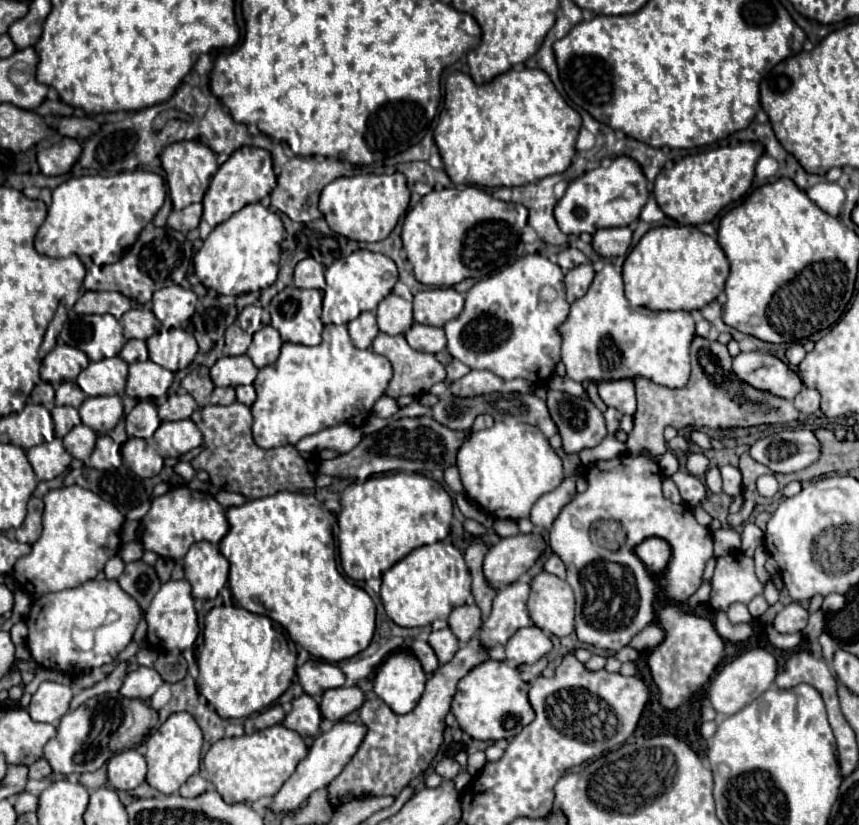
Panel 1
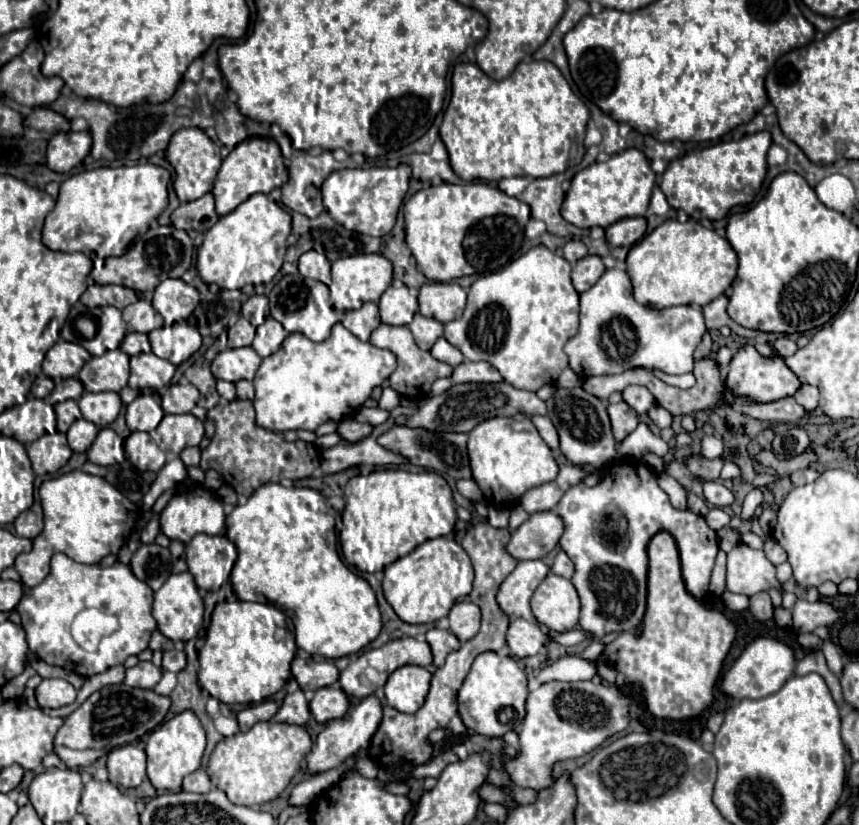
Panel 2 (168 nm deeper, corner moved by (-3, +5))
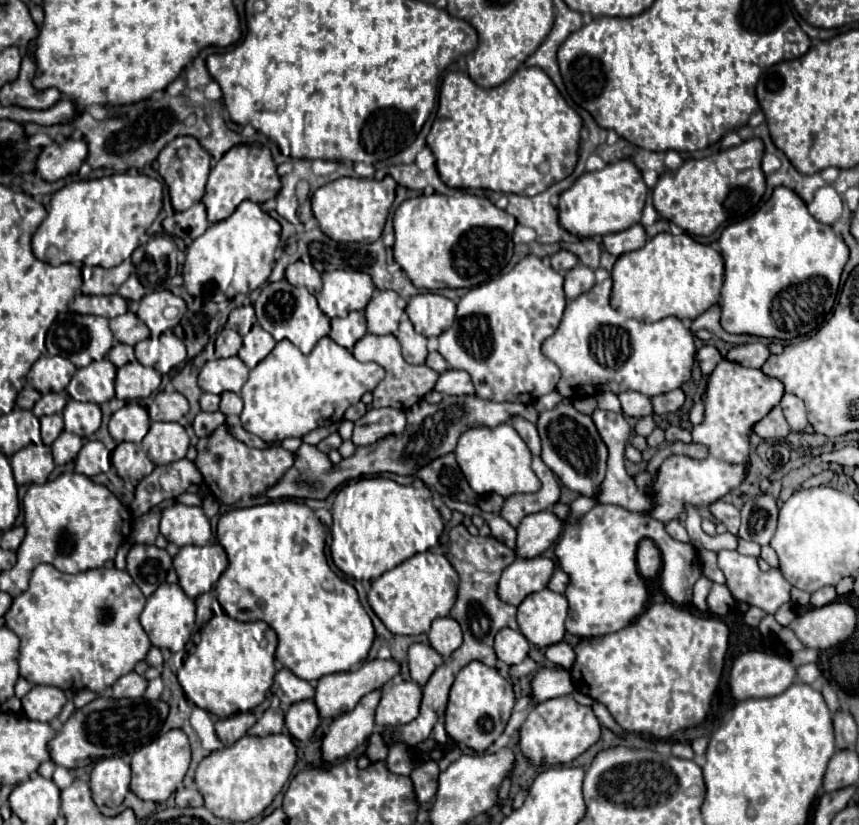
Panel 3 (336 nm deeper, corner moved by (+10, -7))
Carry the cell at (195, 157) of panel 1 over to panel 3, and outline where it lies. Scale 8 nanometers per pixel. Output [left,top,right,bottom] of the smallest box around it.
[158,137,210,211]

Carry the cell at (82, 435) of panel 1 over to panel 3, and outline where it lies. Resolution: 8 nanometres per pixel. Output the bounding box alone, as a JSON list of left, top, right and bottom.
[52,431,84,465]

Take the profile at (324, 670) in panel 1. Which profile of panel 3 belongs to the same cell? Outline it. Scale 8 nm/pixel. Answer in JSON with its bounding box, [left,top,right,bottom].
[272,669,316,705]

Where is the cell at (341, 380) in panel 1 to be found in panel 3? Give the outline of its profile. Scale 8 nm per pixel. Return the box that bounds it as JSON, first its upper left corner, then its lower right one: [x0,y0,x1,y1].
[240,337,384,443]

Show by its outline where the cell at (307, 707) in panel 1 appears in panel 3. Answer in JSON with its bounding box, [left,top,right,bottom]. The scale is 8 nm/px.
[250,709,284,735]

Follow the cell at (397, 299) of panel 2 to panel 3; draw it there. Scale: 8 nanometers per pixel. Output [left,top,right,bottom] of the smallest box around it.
[366,291,402,335]

